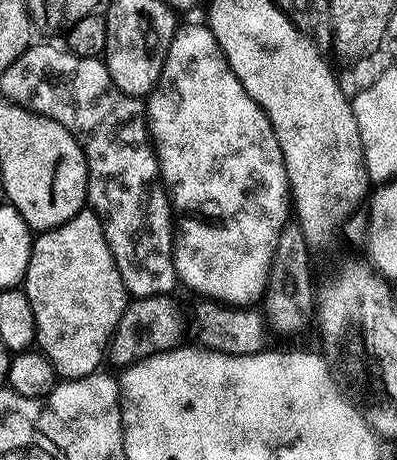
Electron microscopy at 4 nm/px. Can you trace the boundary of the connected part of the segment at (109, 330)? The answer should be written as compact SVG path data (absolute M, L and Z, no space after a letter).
M92 207L81 209L75 218L63 222L58 228L48 228L36 237L27 262L27 272L23 281L23 291L31 302L31 311L37 319L36 347L51 362L58 377L64 380L78 380L82 376L92 376L102 367L107 356L109 340L113 337L119 318L130 302L130 295L125 291L123 278L115 266L111 246L107 246L105 231L101 219Z

